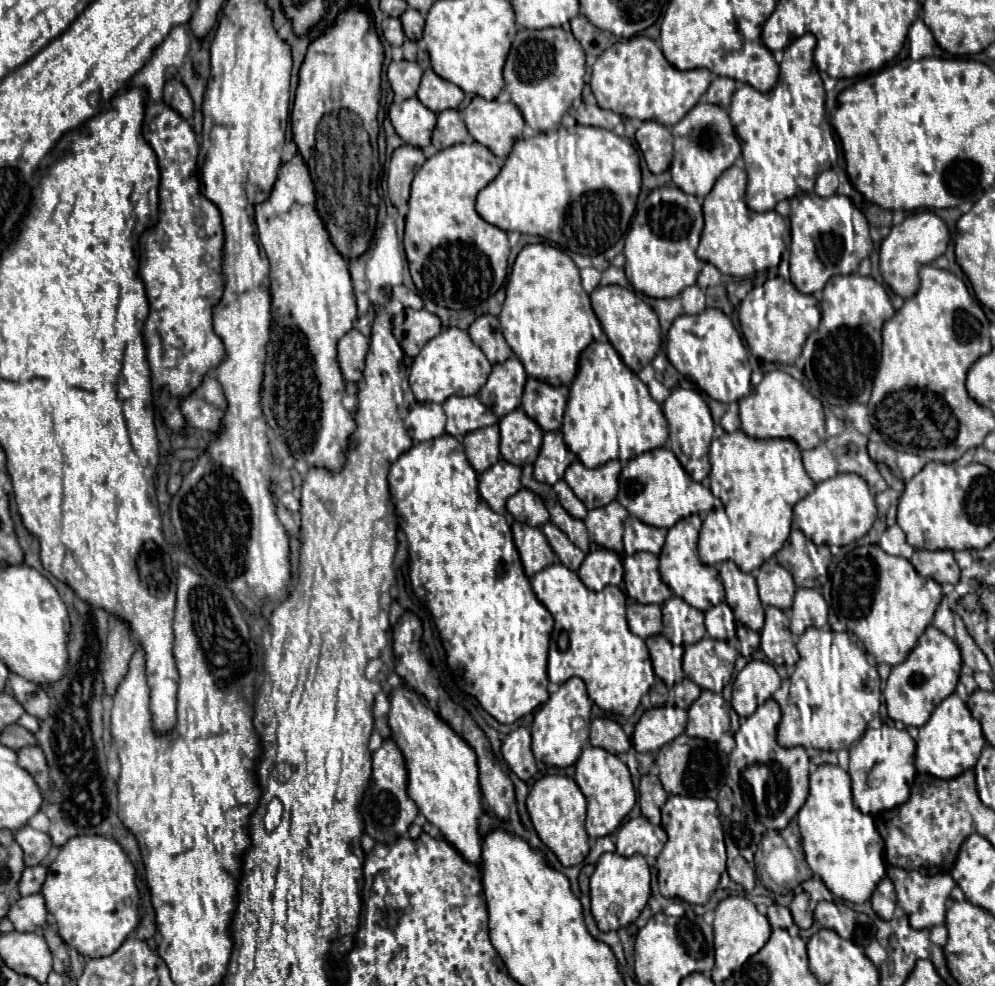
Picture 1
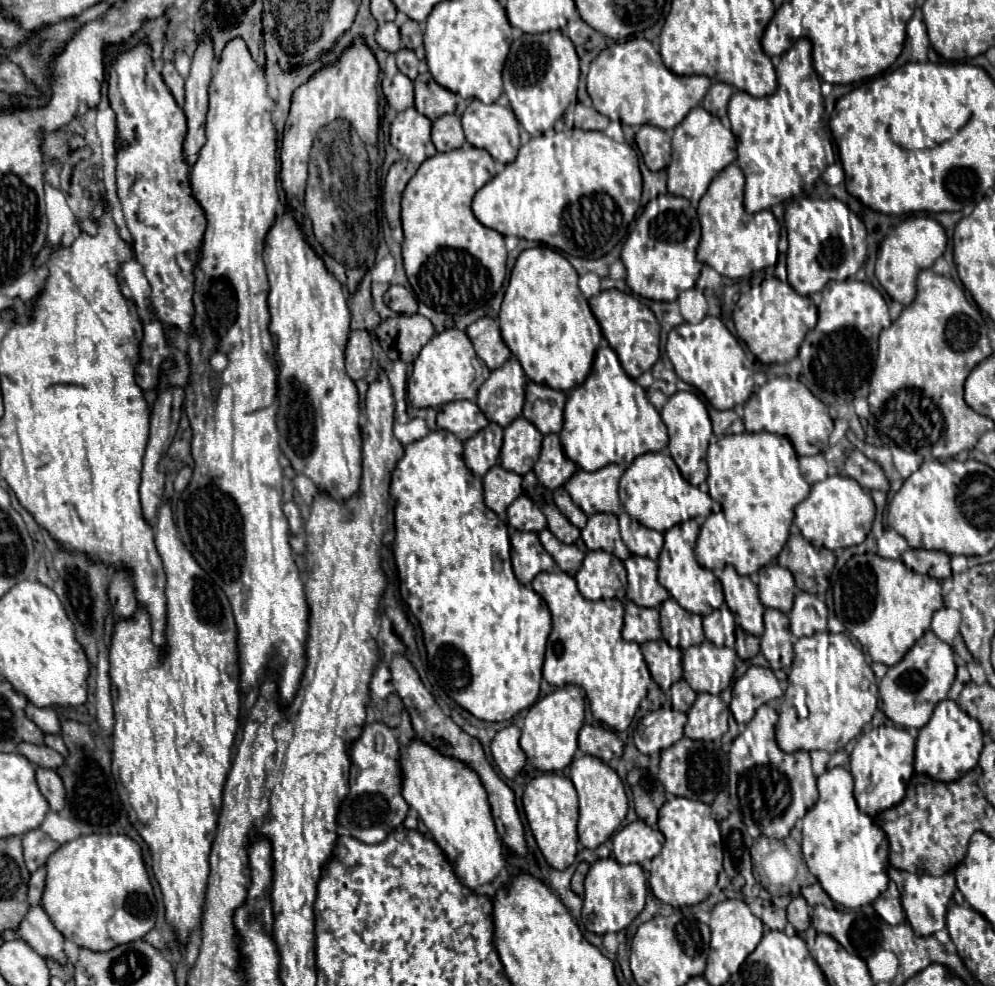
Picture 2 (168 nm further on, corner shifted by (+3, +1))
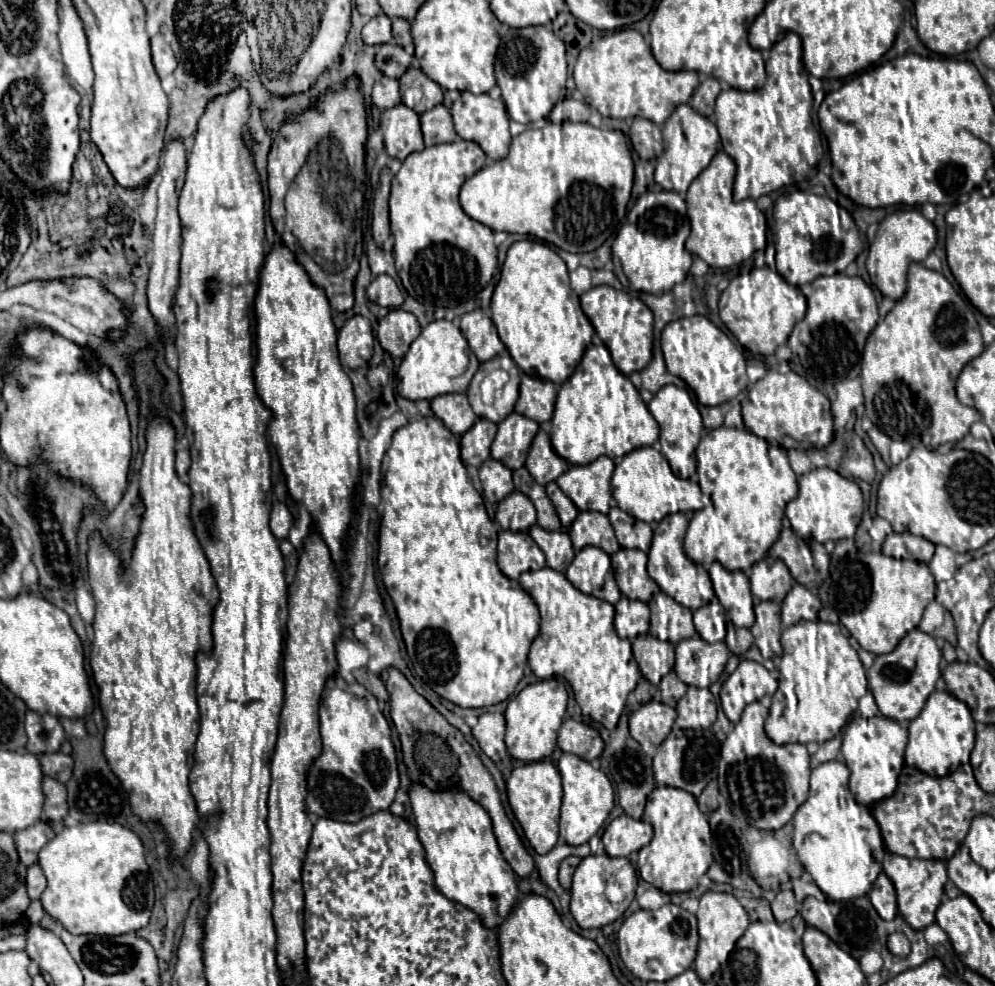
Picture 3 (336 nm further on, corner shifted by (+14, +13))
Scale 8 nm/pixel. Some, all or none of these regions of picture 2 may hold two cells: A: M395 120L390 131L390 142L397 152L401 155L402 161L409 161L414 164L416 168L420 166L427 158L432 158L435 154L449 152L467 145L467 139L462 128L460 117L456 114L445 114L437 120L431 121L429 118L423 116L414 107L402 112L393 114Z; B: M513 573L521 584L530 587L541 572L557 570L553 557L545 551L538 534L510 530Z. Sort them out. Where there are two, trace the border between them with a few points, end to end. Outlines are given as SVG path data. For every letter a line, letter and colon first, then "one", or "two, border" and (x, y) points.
A: two, border (432, 121), (431, 140), (438, 152)
B: one

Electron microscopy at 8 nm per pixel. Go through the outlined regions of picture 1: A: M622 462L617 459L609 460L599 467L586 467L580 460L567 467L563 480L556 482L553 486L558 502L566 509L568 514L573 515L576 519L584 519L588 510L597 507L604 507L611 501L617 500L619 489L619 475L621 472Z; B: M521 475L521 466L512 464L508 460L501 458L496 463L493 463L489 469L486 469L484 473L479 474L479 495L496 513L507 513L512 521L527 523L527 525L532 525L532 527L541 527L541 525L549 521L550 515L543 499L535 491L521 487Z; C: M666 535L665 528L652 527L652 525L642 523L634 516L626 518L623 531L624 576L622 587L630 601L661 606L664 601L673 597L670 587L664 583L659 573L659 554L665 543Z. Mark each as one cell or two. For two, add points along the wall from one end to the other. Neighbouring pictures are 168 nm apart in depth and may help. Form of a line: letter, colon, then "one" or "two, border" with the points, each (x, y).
A: two, border (562, 480), (575, 495), (587, 510)
B: two, border (521, 487), (506, 501), (506, 512)
C: two, border (624, 555), (633, 554), (638, 551), (647, 551), (658, 556)

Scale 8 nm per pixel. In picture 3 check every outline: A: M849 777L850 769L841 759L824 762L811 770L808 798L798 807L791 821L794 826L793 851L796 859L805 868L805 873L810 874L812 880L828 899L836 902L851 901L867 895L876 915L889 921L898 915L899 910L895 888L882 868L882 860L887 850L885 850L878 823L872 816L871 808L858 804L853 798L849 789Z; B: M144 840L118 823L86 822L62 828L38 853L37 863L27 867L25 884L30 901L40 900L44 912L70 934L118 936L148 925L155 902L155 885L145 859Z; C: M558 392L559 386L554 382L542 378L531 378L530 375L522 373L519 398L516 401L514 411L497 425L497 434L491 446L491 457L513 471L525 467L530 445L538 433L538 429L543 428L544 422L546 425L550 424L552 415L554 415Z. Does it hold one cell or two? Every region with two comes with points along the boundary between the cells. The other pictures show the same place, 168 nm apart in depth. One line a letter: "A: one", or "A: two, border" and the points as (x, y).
A: two, border (882, 871), (873, 881), (867, 894)
B: two, border (36, 863), (46, 878), (46, 884), (39, 899)
C: two, border (514, 411), (533, 419), (542, 426)

